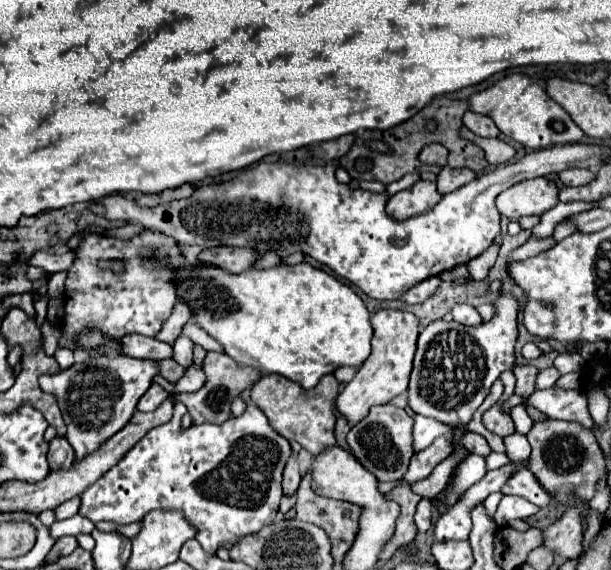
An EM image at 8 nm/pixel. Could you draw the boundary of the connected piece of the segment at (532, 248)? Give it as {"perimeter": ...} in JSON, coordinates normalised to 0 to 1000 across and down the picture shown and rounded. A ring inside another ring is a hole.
{"perimeter":[[[897,414],[897,418],[864,418],[851,435],[845,435],[845,439],[835,442],[835,449],[828,456],[828,477],[835,474],[835,463],[864,456],[864,453],[877,449],[881,442],[894,442],[894,439],[907,435],[907,428],[910,428],[910,421],[903,414]]]}

